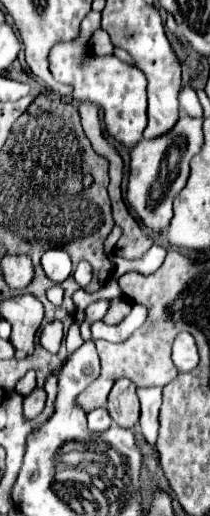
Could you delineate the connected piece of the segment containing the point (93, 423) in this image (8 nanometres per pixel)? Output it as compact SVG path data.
M105 407L93 409L93 411L87 415L87 419L89 419L89 429L91 429L91 431L105 431L105 429L109 429L109 425L111 425L111 417L109 417L109 413L107 413Z

